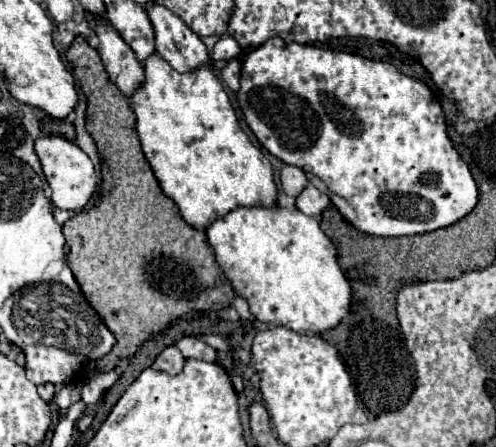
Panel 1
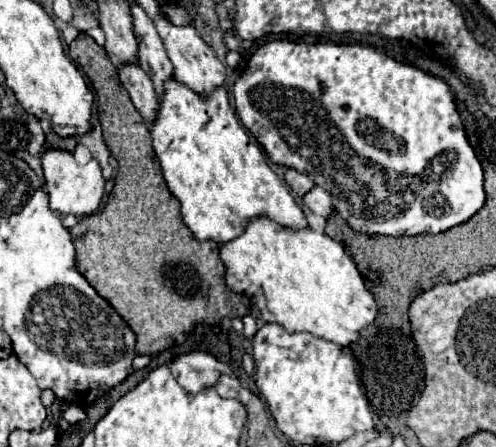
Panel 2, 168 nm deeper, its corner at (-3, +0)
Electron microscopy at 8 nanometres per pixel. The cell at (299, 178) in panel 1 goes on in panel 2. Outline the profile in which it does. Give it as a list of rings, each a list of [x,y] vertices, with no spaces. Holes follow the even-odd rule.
[[[287,170],[285,172],[285,182],[291,186],[291,190],[297,194],[297,196],[303,196],[307,194],[315,184],[313,180],[307,176],[307,174],[301,174],[297,170]]]

